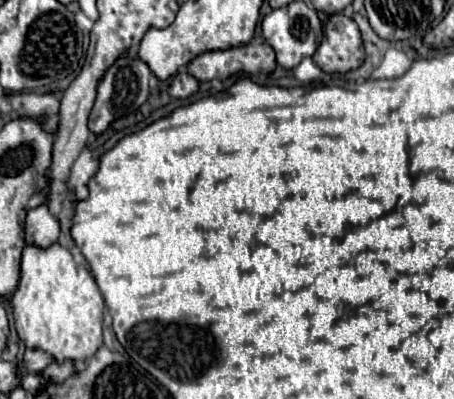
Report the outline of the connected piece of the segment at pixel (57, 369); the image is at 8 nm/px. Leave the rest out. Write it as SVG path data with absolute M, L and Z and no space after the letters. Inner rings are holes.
M64 361L62 364L52 363L43 372L43 377L51 382L62 382L67 379L73 371L73 362Z

